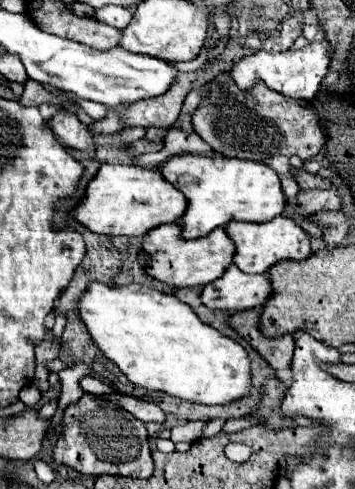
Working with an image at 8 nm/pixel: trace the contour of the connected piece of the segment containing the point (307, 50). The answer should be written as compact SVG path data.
M319 38L297 52L275 52L275 54L255 52L233 66L231 78L241 90L251 90L261 80L271 90L283 96L299 98L299 100L313 100L321 86L321 80L327 74L327 66L329 66L329 46L325 38Z

